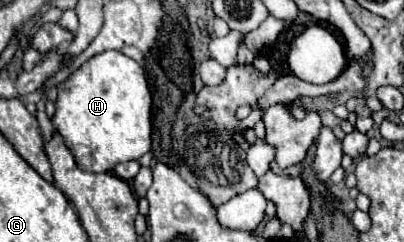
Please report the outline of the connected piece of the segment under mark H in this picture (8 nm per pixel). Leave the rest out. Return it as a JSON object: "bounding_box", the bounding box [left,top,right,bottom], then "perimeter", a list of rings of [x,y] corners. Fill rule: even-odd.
{"bounding_box":[51,51,151,173],"perimeter":[[[121,51],[93,55],[59,85],[51,121],[83,171],[107,173],[117,163],[139,159],[151,151],[151,93],[143,67]]]}

